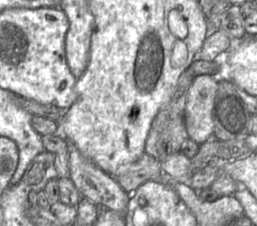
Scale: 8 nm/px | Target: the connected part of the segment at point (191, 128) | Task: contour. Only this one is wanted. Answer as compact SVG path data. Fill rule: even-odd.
M213 75L193 78L185 106L185 126L188 137L198 145L211 139L214 133L213 108L219 83Z

